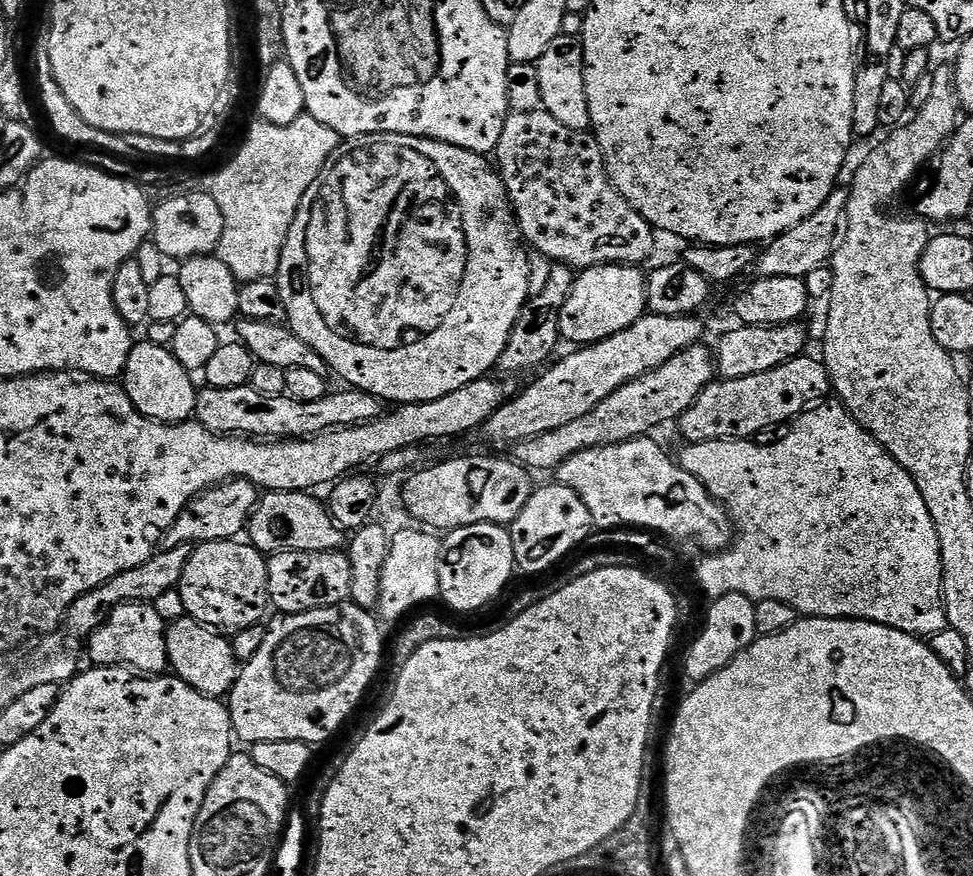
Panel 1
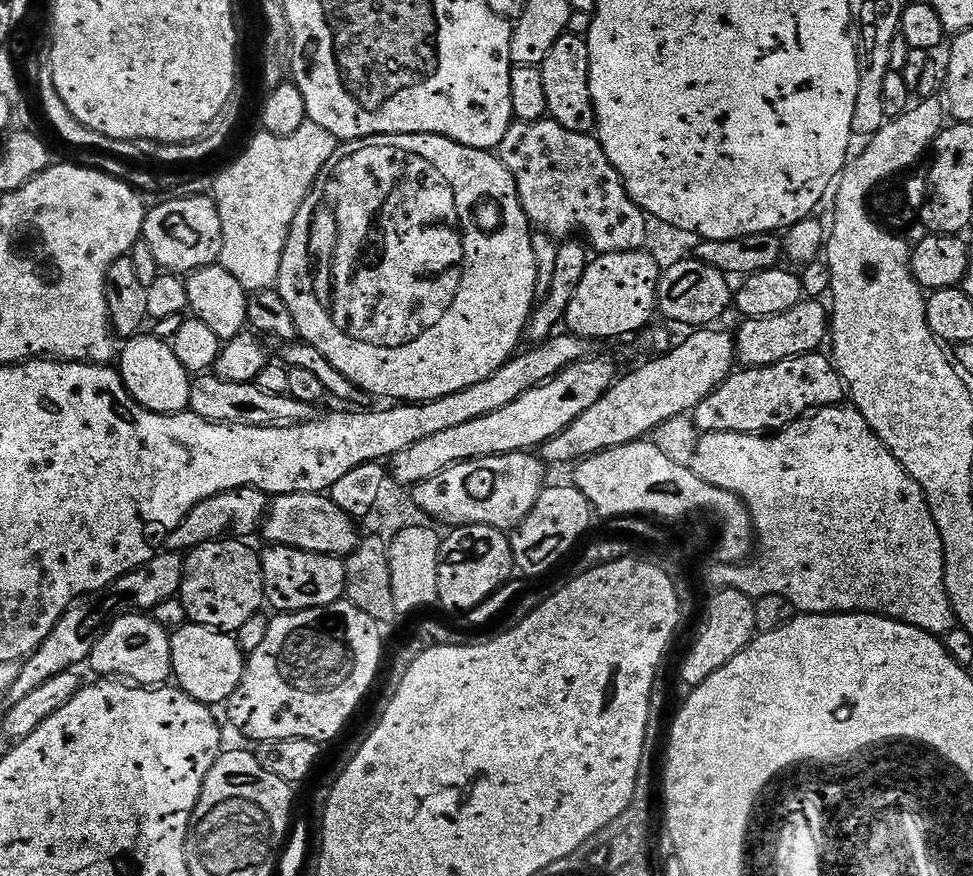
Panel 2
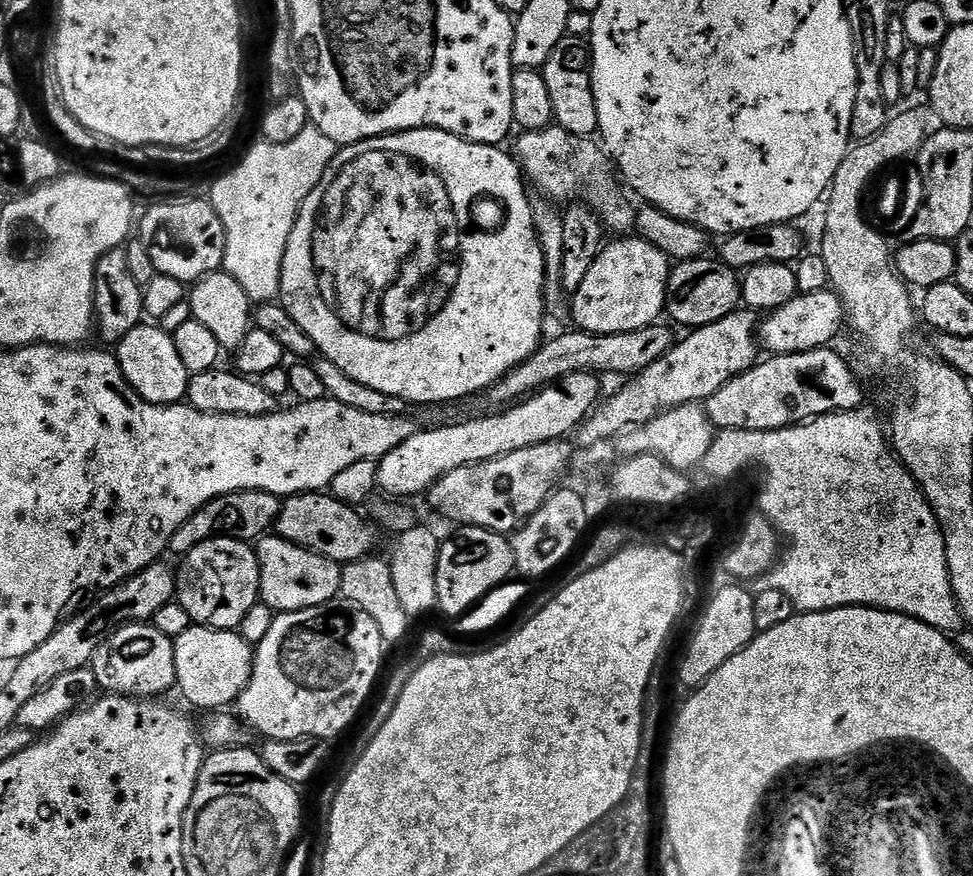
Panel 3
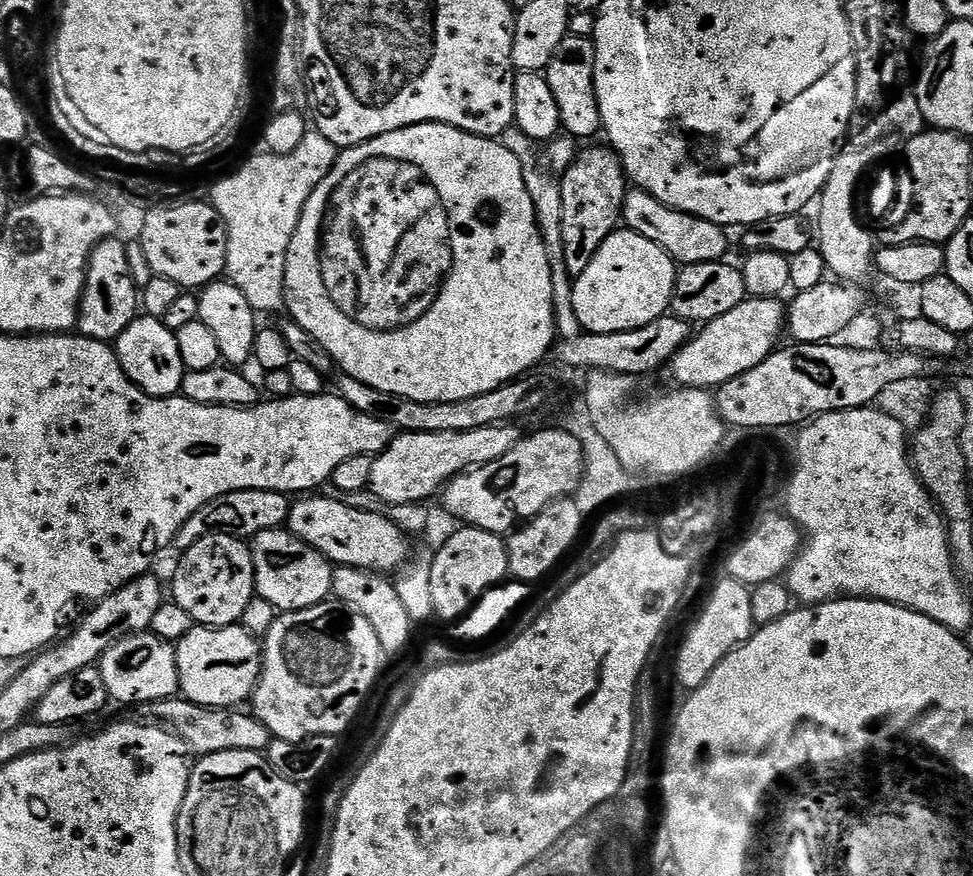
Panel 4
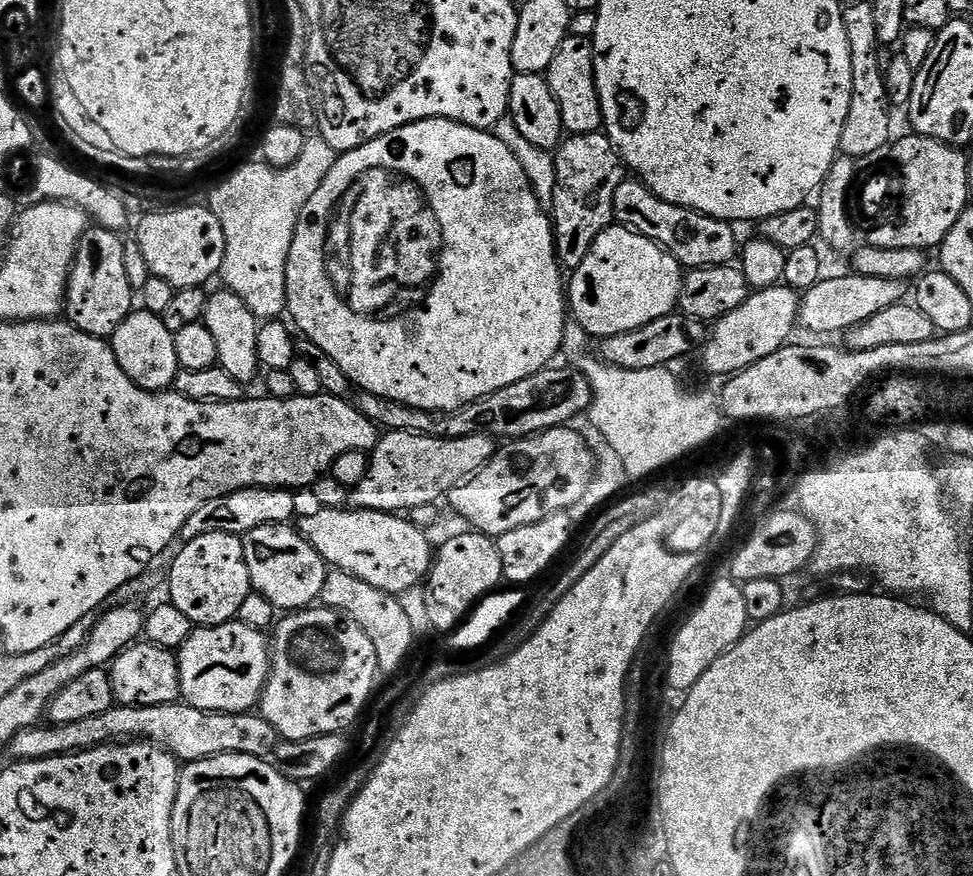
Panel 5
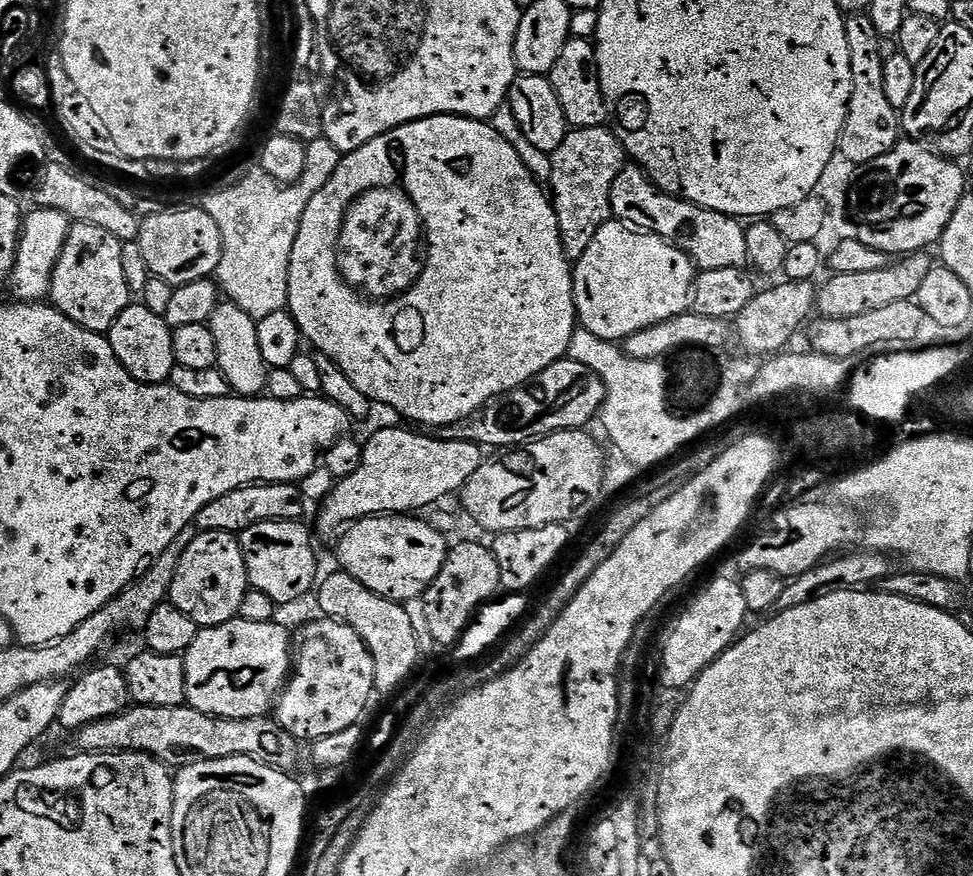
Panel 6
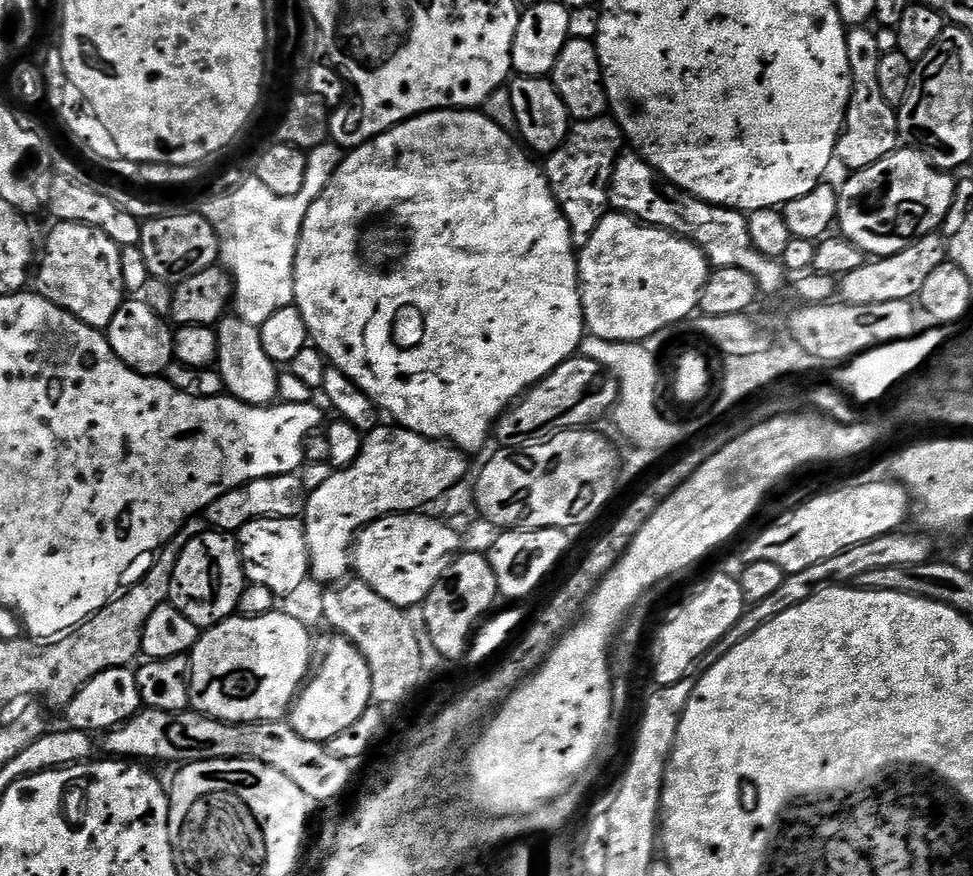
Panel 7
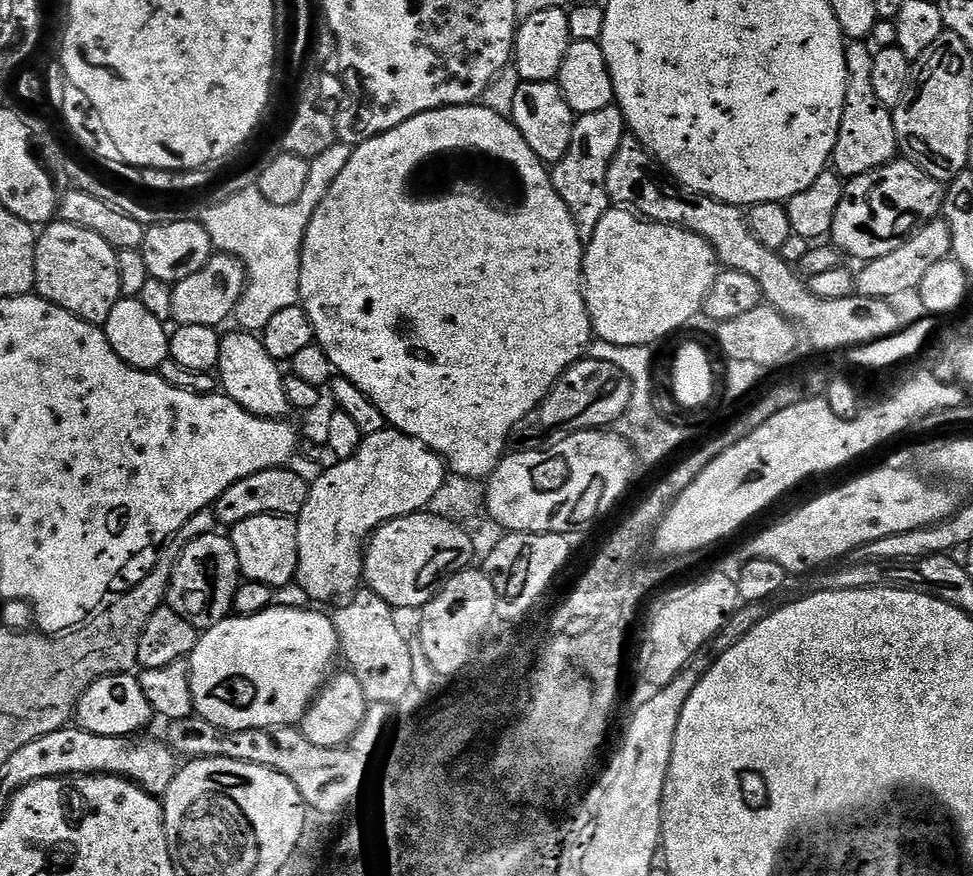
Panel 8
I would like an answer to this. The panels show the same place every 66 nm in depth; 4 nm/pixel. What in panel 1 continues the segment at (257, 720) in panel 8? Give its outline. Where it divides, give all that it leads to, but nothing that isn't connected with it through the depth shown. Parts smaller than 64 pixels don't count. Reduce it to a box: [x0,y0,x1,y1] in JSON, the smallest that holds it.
[166,618,238,698]

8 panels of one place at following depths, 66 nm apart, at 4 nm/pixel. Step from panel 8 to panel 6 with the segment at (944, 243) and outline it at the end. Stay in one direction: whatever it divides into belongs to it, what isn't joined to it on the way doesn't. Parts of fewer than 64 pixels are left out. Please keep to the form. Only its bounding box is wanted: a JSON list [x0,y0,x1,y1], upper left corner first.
[815,251,934,320]

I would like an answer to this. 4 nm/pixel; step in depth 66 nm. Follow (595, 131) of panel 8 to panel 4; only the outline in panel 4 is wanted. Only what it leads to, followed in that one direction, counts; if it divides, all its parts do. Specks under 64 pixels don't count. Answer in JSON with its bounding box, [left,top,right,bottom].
[558,146,626,278]

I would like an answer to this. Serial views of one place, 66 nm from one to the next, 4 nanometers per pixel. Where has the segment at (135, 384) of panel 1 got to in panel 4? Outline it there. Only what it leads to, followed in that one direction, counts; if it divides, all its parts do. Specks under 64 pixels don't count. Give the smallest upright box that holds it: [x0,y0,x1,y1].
[114,315,186,396]

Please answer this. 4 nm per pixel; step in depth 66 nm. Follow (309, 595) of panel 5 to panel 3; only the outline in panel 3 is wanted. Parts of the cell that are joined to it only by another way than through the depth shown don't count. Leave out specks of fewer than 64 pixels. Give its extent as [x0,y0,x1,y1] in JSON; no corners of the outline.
[254,534,341,614]

